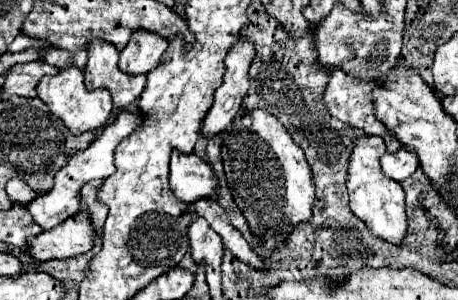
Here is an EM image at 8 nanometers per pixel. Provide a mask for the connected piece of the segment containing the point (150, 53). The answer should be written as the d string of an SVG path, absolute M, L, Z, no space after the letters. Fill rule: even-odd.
M139 29L139 33L133 33L127 47L121 51L119 67L125 73L147 75L159 65L159 59L165 53L165 49L167 49L165 37L155 37L155 33Z

